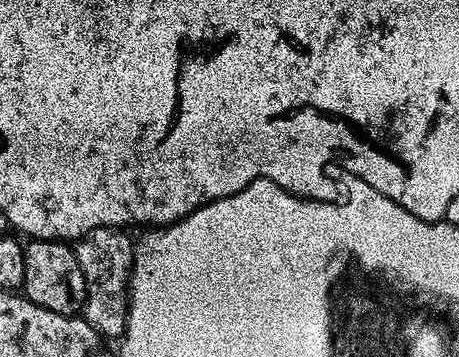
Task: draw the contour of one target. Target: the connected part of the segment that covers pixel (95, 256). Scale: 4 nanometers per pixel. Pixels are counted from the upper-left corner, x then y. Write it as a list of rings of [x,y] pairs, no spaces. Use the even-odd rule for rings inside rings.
[[[98,227],[74,245],[78,267],[82,267],[82,275],[86,279],[86,299],[82,316],[101,338],[123,337],[128,322],[128,286],[132,280],[134,241],[126,234],[124,229]]]

